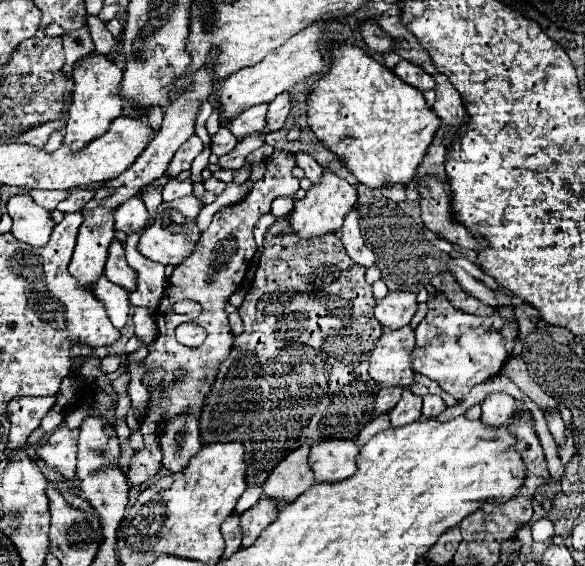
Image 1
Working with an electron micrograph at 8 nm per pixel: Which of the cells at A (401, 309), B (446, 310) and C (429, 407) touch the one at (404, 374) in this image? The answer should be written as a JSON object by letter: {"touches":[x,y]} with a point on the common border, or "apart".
{"A":{"touches":[396,329]},"B":{"touches":[413,351]},"C":"apart"}

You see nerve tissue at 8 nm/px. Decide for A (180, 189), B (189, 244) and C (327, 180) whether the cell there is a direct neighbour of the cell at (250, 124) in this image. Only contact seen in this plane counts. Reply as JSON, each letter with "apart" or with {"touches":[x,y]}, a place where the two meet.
{"A":"apart","B":"apart","C":"apart"}

